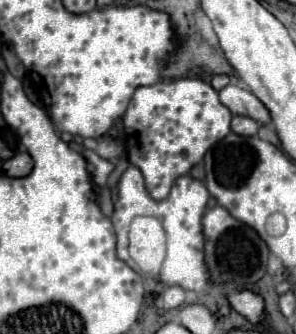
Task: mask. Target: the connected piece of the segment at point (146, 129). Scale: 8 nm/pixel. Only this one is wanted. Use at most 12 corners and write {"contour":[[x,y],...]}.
{"contour":[[193,77],[139,87],[127,157],[153,199],[231,133]]}

